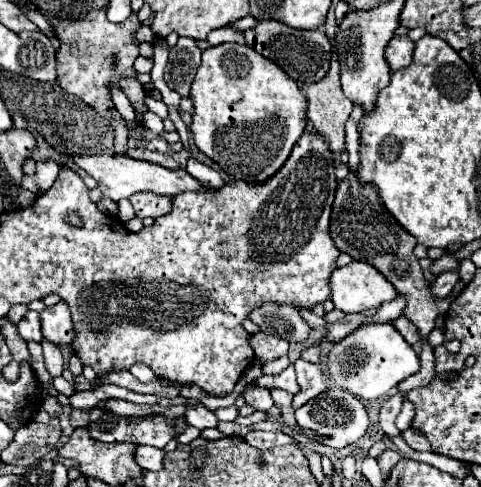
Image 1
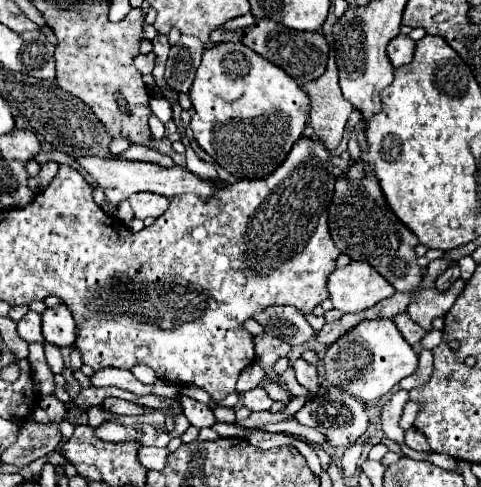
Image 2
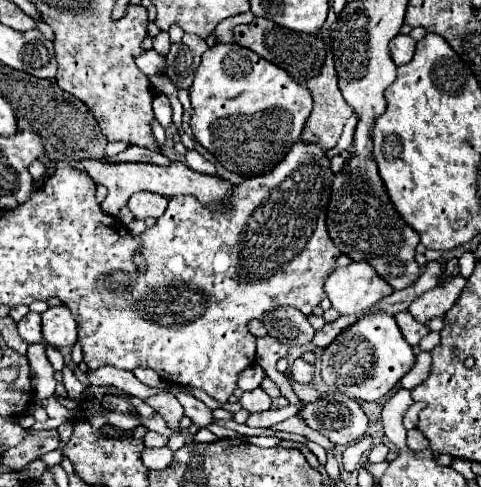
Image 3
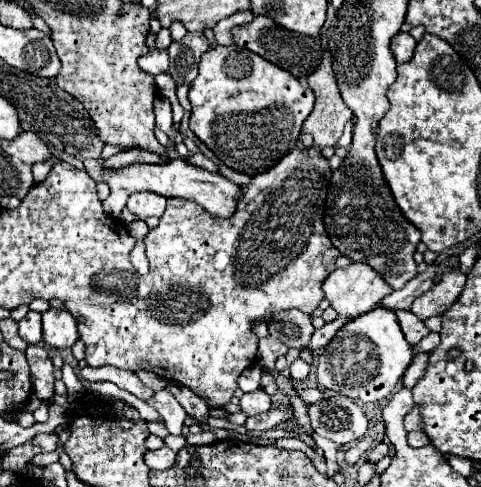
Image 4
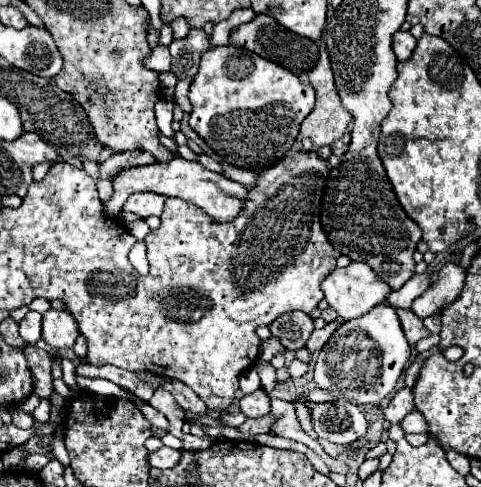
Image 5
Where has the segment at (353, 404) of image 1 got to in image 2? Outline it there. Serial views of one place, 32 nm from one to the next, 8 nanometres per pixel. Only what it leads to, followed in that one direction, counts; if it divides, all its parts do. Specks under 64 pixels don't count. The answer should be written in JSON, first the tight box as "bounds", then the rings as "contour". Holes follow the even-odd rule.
{"bounds":[296,390,368,446],"contour":[[[332,390],[324,396],[316,396],[312,402],[306,402],[302,410],[296,412],[296,418],[304,426],[312,426],[318,432],[322,432],[330,446],[350,446],[354,444],[368,428],[368,416],[364,412],[364,404],[356,400],[354,396],[348,396],[346,392]]]}

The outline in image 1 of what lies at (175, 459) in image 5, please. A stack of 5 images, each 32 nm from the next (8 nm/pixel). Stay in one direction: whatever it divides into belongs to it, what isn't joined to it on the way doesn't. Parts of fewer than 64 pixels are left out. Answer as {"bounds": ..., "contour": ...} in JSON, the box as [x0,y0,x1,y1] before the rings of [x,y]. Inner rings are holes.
{"bounds":[136,446,166,470],"contour":[[[138,446],[136,448],[136,462],[144,470],[162,470],[166,452],[162,448],[152,448],[152,446]]]}

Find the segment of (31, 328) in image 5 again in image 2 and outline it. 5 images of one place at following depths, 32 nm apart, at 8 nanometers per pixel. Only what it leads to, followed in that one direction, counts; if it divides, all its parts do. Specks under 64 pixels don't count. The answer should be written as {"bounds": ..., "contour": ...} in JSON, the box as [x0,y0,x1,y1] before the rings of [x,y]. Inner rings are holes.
{"bounds":[18,312,44,344],"contour":[[[28,312],[20,322],[18,322],[18,334],[30,344],[30,342],[44,342],[42,338],[42,324],[40,324],[40,314],[38,312]]]}

